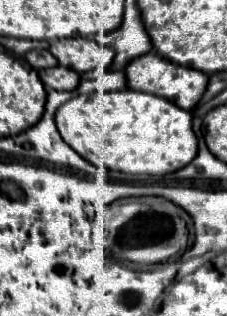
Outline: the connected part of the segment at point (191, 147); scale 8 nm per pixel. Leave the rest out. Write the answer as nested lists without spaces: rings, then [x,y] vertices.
[[[135,90],[99,92],[75,96],[65,102],[55,124],[61,138],[85,160],[109,170],[179,170],[197,156],[197,136],[191,128],[191,112]]]

